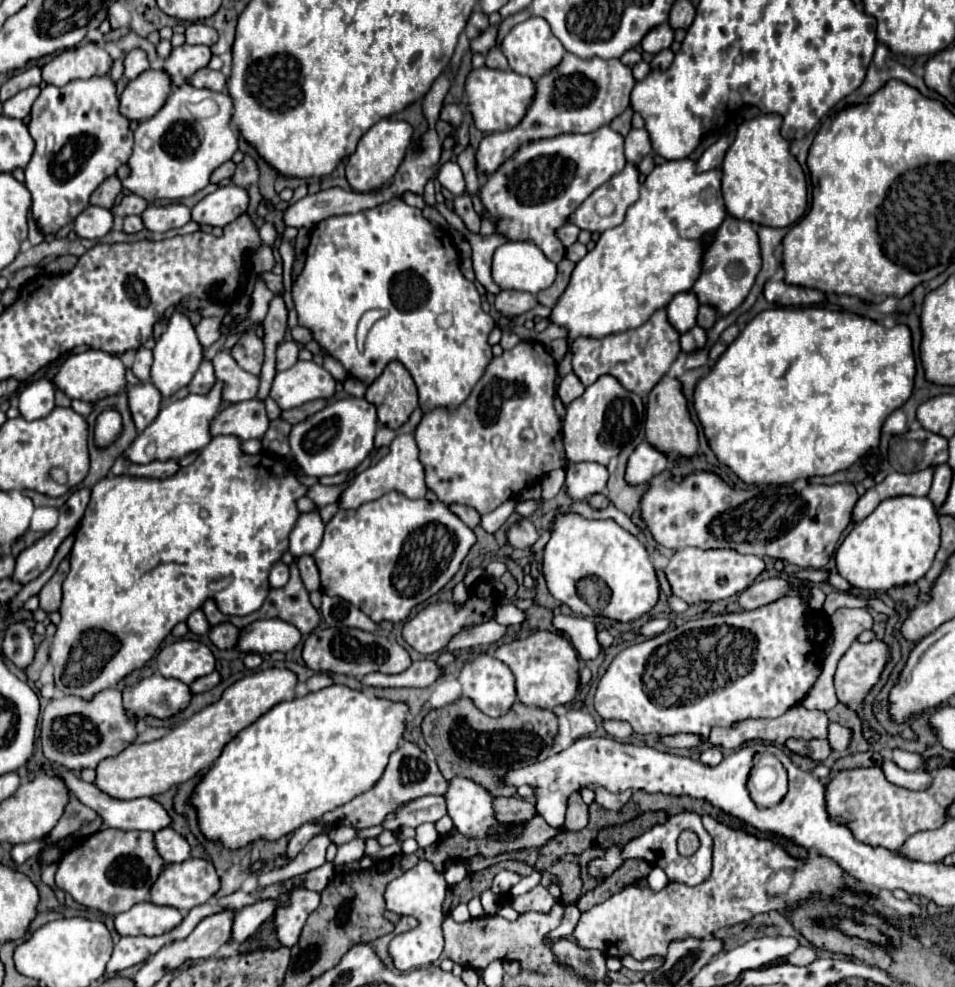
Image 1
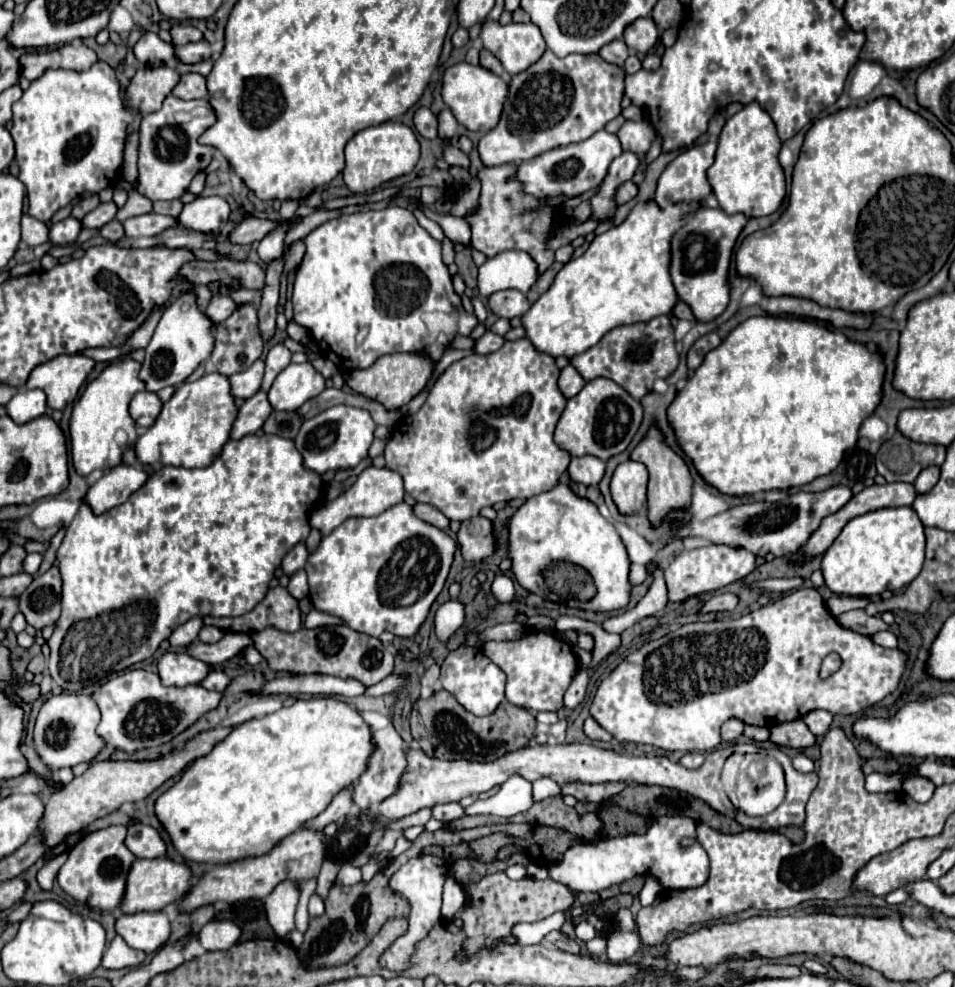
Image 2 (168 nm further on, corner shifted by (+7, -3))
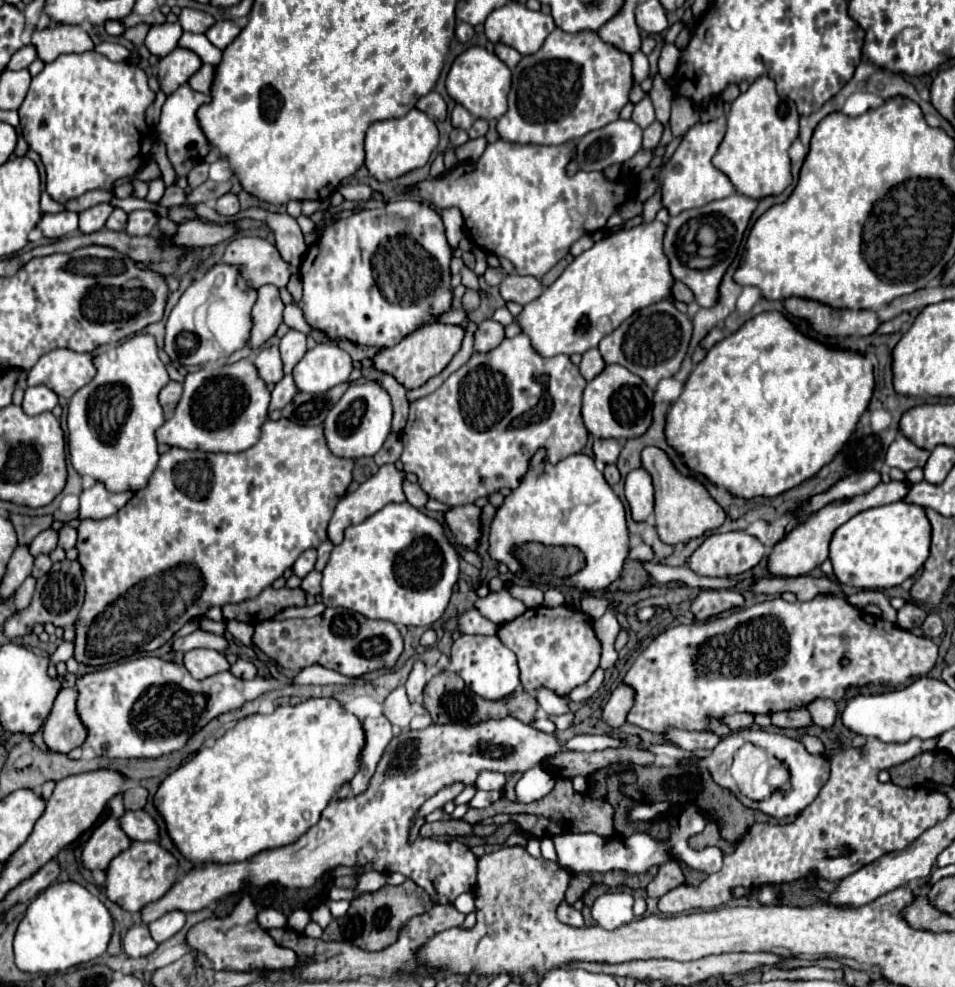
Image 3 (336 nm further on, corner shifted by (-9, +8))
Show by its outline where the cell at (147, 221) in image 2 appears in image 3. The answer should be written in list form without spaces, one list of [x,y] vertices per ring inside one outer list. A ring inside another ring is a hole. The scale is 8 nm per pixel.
[[[134,210],[128,214],[126,234],[130,236],[144,236],[150,234],[158,224],[158,214],[154,210]]]

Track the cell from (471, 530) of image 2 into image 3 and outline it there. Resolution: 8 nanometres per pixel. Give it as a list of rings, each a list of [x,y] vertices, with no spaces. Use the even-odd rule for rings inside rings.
[[[476,504],[454,506],[450,512],[446,512],[448,530],[456,536],[460,544],[468,546],[472,552],[476,552],[482,538],[480,516],[482,516],[482,508],[478,508]]]

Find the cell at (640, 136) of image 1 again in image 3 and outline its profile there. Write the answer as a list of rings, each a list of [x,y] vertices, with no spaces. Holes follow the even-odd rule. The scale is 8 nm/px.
[[[648,96],[634,106],[632,122],[636,122],[640,128],[648,128],[654,122],[654,108],[652,108],[652,102]]]

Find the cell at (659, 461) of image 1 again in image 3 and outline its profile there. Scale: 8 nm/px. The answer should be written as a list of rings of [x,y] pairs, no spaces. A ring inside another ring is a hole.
[[[634,468],[626,476],[626,500],[634,520],[646,520],[654,512],[654,484],[648,470]]]

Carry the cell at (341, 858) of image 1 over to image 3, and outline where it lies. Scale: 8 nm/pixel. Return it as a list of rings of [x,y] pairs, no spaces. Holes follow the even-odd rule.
[[[478,790],[478,792],[474,794],[474,798],[468,802],[468,806],[470,806],[470,808],[486,808],[486,806],[490,806],[492,802],[496,802],[500,796],[502,796],[500,792],[484,792],[484,790]]]

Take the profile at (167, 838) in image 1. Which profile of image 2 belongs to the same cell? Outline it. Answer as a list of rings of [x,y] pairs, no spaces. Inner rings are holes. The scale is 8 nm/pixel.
[[[144,823],[128,825],[124,843],[140,859],[156,859],[156,857],[164,857],[166,853],[166,845],[160,839],[158,831]]]

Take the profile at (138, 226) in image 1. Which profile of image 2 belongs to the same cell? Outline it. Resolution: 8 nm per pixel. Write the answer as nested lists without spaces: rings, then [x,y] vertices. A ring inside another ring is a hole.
[[[112,219],[110,223],[106,223],[102,229],[100,229],[100,237],[108,239],[108,241],[118,241],[124,237],[124,231],[122,231],[122,223],[118,219]]]

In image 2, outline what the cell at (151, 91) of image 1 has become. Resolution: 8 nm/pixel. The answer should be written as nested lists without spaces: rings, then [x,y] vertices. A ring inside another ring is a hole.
[[[162,65],[156,69],[140,67],[126,89],[126,105],[142,115],[154,113],[160,109],[162,101],[176,87],[178,81],[180,75],[170,65]]]

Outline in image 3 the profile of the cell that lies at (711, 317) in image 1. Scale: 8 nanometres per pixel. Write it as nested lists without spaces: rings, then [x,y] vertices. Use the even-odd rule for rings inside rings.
[[[674,282],[674,286],[672,286],[672,296],[674,296],[674,300],[684,302],[684,304],[690,304],[690,302],[694,300],[692,290],[688,290],[688,286],[684,286],[682,282]]]

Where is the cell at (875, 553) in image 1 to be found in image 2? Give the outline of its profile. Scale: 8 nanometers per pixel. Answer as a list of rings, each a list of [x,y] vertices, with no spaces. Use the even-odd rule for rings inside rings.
[[[912,507],[878,509],[850,519],[828,551],[822,555],[822,575],[826,587],[836,595],[872,597],[884,591],[900,591],[922,569],[924,525]]]

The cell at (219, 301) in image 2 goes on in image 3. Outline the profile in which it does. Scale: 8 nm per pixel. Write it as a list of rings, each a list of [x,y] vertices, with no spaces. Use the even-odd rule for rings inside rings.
[[[234,238],[226,248],[222,262],[238,266],[238,278],[250,290],[258,290],[264,284],[282,288],[288,284],[288,278],[294,272],[294,268],[280,258],[276,246],[272,246],[264,238]]]

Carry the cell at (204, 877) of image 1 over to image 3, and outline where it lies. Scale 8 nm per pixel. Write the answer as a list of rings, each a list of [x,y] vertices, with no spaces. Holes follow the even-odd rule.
[[[132,842],[132,846],[110,862],[106,872],[106,894],[128,912],[140,912],[144,906],[160,900],[178,880],[178,860],[158,842]]]

